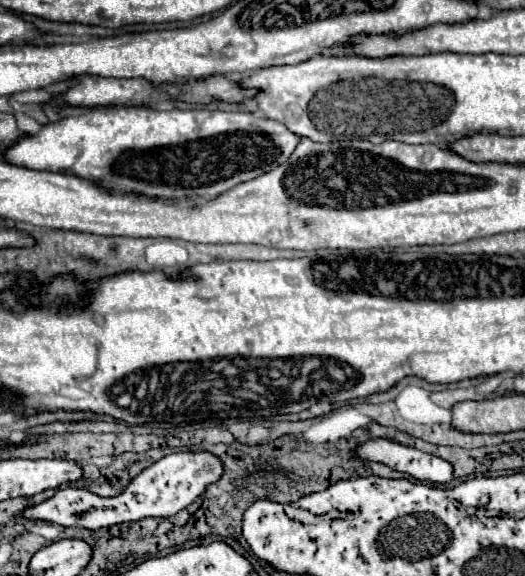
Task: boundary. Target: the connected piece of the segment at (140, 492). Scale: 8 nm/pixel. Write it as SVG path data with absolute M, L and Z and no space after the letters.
M179 452L179 454L169 454L143 470L127 488L115 498L101 498L89 490L81 488L65 488L57 490L53 498L31 506L25 510L25 518L33 520L47 520L59 526L81 526L89 530L99 530L105 526L121 524L121 522L135 522L147 516L157 516L157 518L169 518L189 506L197 496L205 492L205 486L217 482L221 478L223 466L221 460L209 452Z

